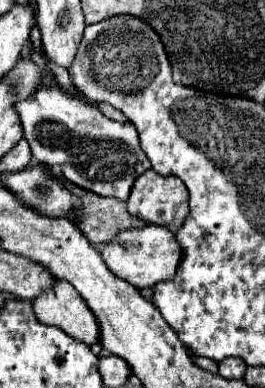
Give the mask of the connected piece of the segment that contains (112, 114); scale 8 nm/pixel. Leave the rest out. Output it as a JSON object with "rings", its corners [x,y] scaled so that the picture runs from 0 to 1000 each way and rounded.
{"rings":[[[336,263],[343,271],[358,273],[370,278],[370,284],[396,296],[400,302],[445,312],[445,314],[483,314],[483,307],[475,304],[475,299],[445,286],[442,281],[426,278],[419,271],[404,268],[404,265],[351,265],[351,263]]]}

